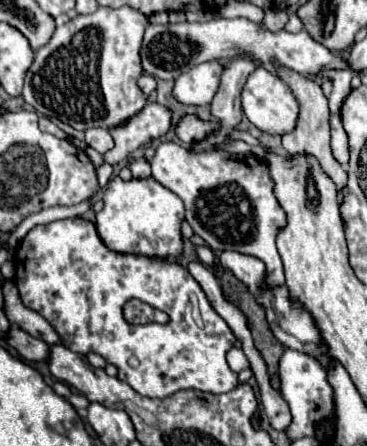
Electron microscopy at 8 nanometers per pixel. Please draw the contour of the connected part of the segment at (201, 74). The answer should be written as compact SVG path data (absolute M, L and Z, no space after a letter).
M217 60L203 62L175 80L173 96L183 104L205 106L213 100L219 88L221 72L223 72L223 66Z

